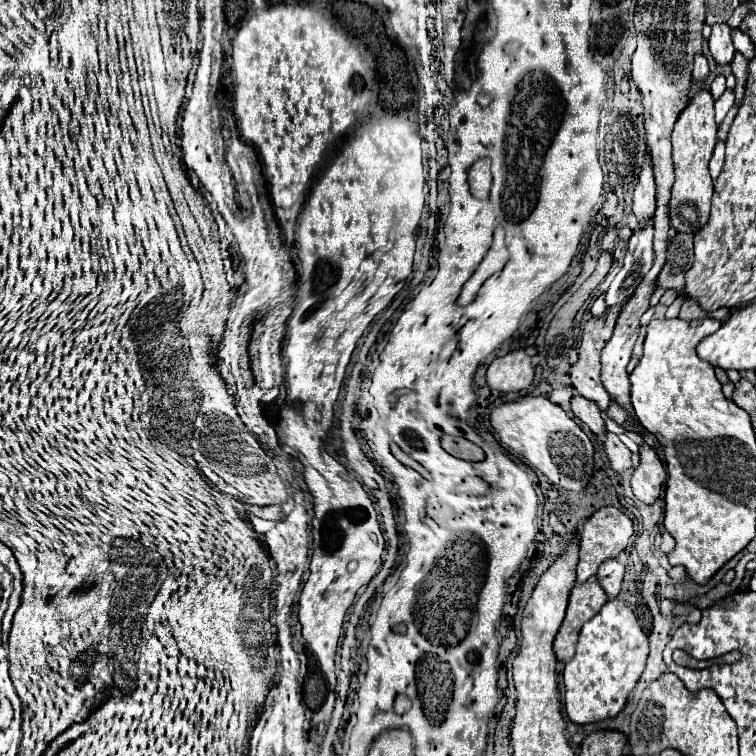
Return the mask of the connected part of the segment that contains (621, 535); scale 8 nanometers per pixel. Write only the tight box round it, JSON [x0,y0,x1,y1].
[576,506,634,582]

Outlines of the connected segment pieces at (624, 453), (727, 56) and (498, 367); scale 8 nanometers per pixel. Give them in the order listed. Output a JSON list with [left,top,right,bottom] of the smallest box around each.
[[604,432,632,472],[708,24,734,64],[488,350,534,392]]

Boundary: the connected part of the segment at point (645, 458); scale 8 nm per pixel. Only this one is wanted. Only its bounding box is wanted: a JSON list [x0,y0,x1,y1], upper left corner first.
[632,446,668,504]

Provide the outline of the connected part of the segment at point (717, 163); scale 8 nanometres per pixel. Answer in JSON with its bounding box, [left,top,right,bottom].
[710,142,724,180]

